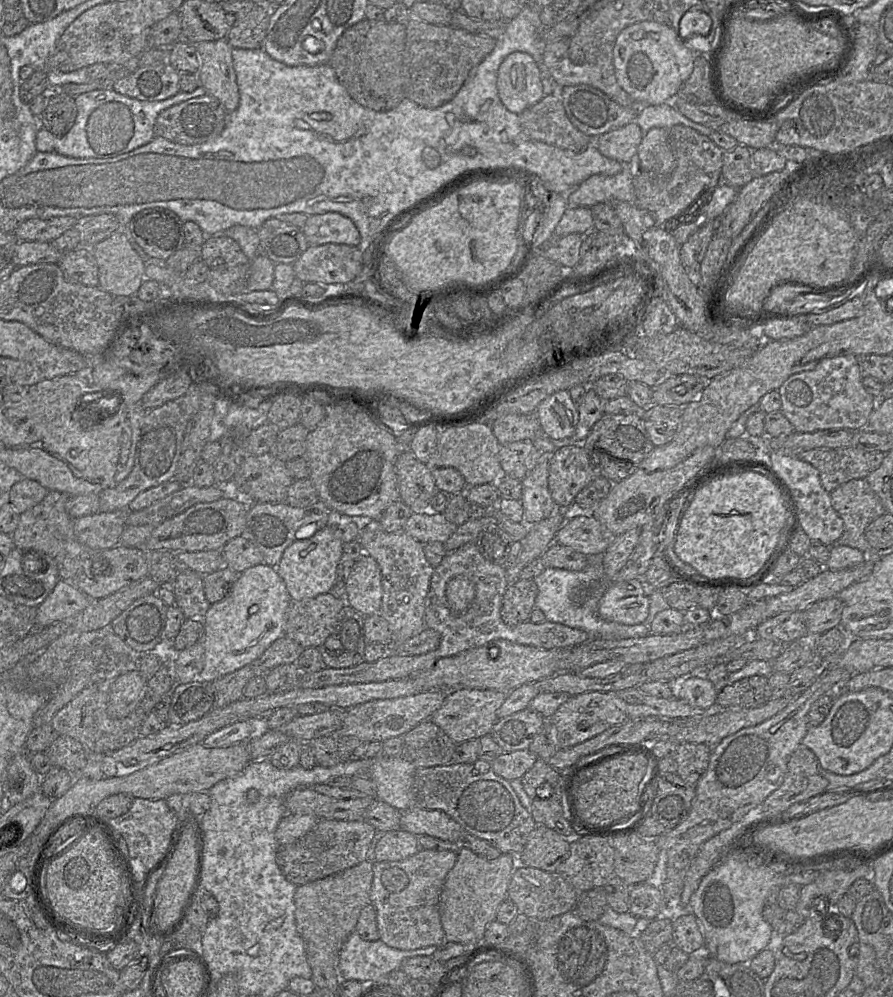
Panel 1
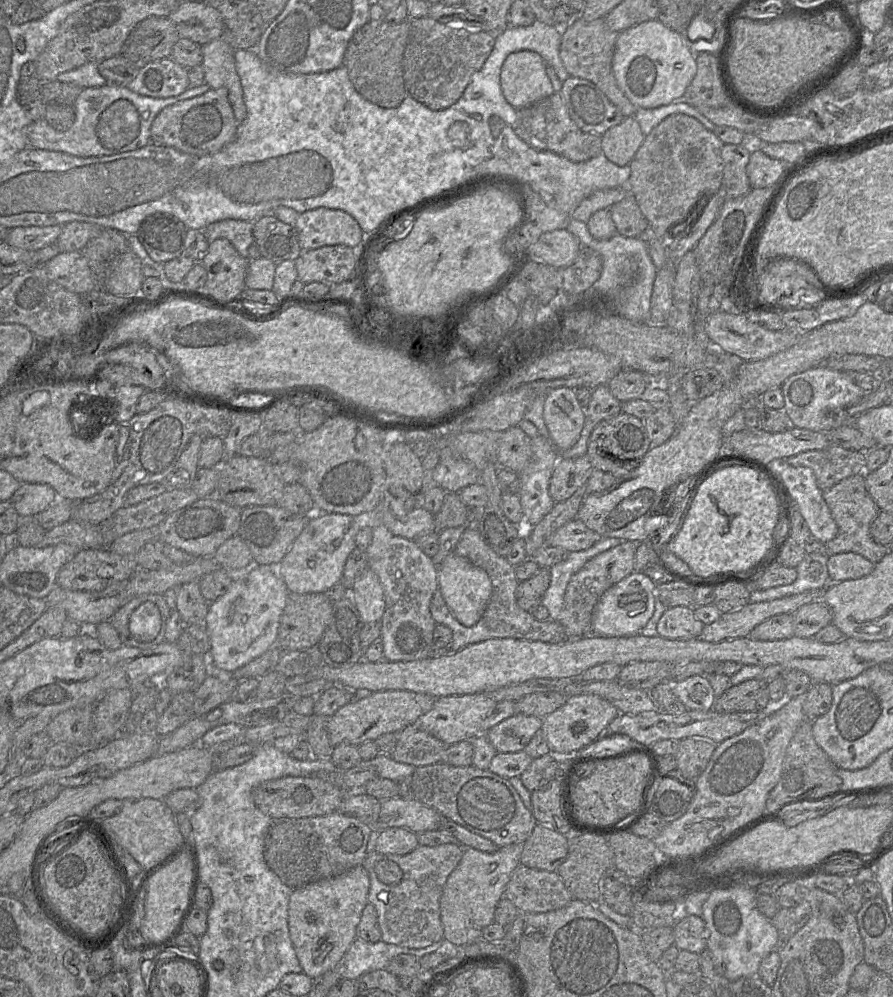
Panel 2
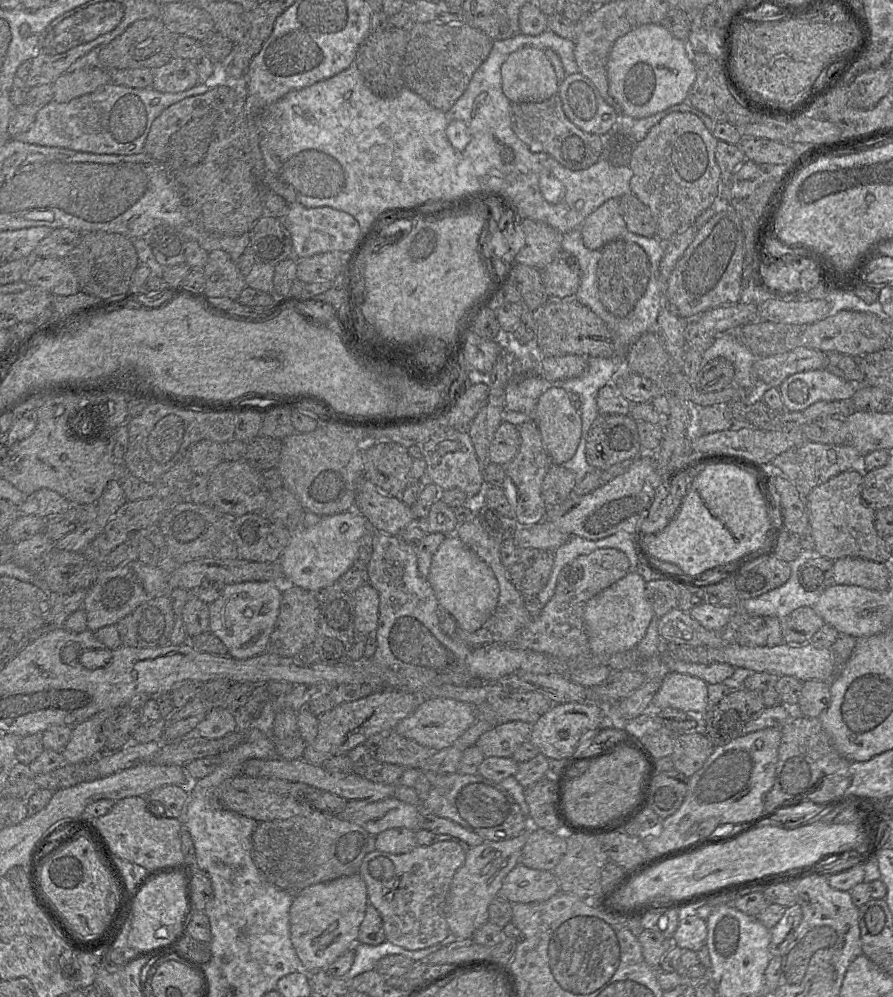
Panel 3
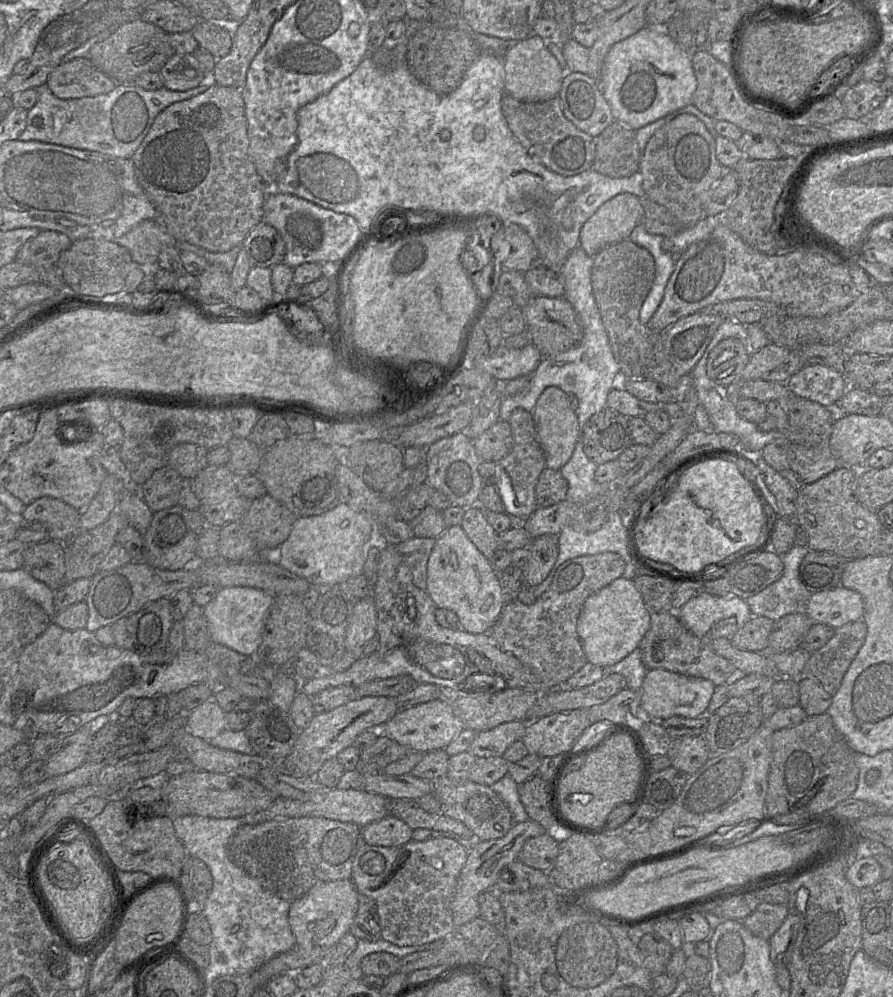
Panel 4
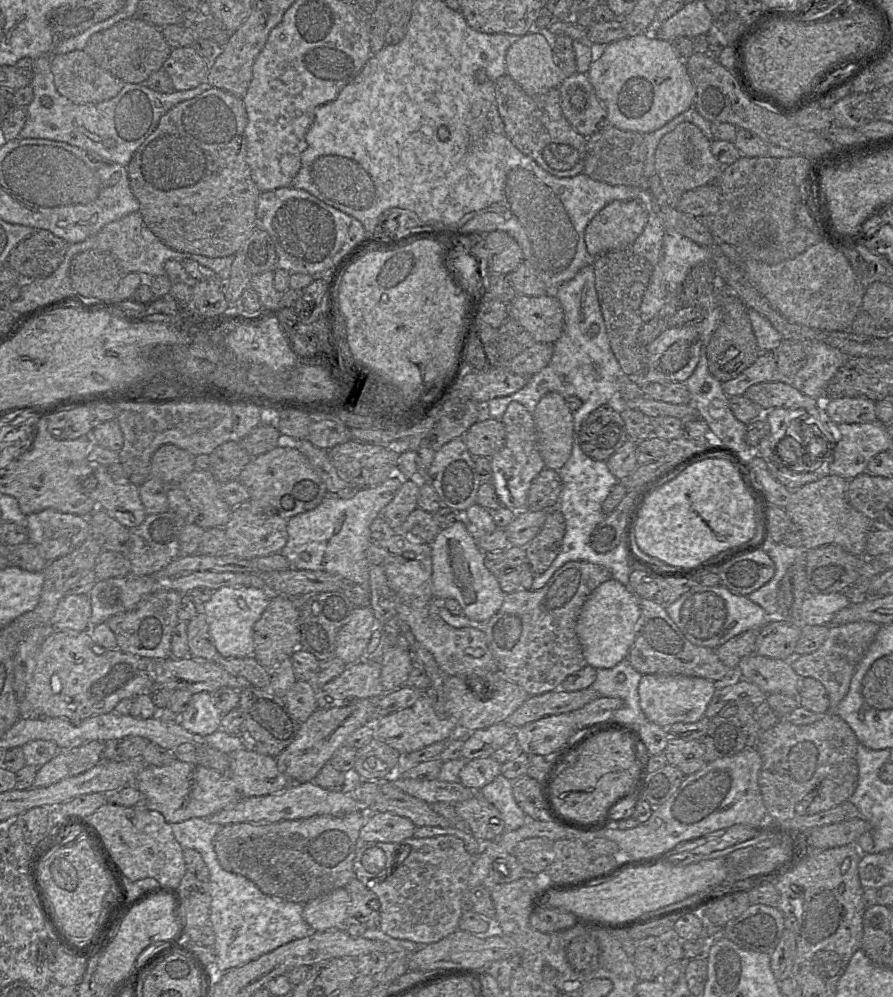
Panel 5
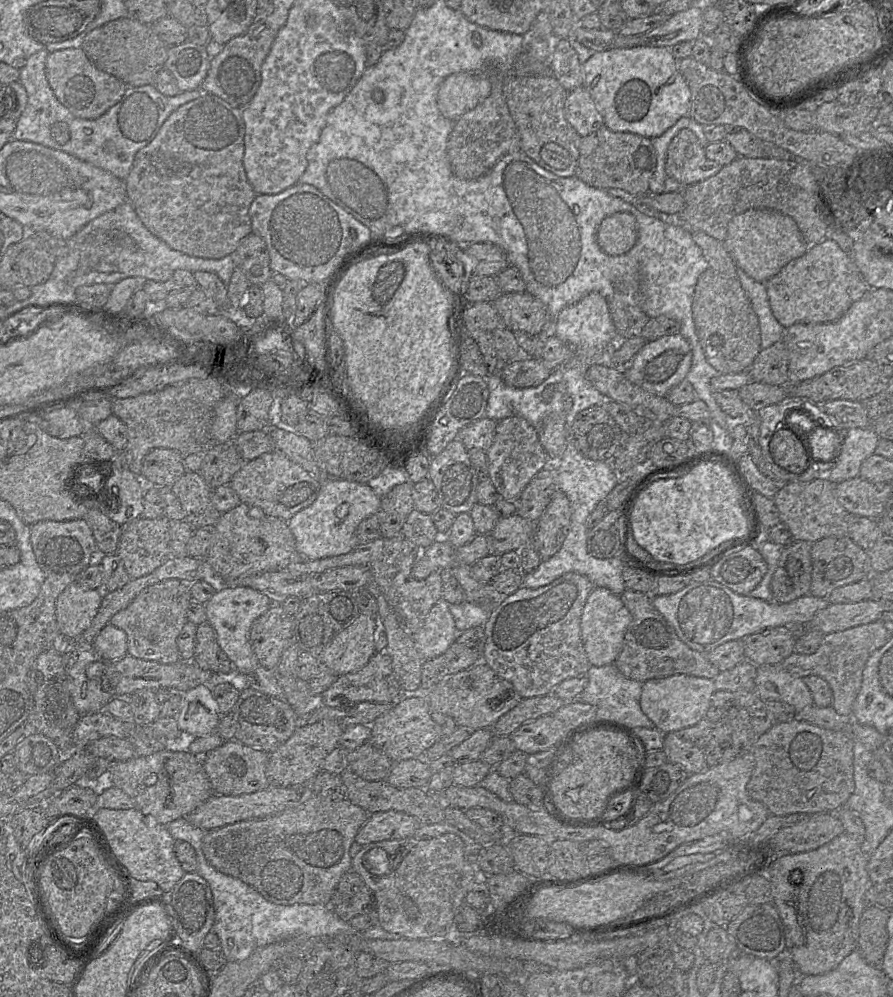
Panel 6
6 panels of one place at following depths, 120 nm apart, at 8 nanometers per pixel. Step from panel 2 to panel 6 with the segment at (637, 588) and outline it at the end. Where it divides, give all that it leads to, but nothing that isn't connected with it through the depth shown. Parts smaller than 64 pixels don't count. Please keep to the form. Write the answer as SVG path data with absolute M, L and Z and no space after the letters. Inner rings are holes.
M595 587L589 594L581 616L582 644L591 666L613 664L622 650L625 633L631 622L631 615L621 595L604 587Z

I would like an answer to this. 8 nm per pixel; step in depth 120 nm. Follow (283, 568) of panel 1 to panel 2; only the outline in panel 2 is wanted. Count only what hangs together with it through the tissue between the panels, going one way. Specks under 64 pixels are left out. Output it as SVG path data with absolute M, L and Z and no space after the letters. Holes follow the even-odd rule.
M315 512L277 567L290 593L324 593L338 583L349 554L356 546L355 536L366 518L340 513Z

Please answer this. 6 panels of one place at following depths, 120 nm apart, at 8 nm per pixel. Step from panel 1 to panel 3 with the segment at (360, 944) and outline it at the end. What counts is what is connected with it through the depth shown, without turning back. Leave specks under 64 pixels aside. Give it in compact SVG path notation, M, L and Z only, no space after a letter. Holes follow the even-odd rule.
M451 933L441 942L431 947L410 951L400 946L396 946L389 941L385 941L377 946L370 946L364 943L357 942L354 949L354 960L348 971L346 978L348 981L352 980L359 974L374 970L377 962L388 955L402 955L413 961L421 961L428 955L438 951L444 946L449 945L457 940Z

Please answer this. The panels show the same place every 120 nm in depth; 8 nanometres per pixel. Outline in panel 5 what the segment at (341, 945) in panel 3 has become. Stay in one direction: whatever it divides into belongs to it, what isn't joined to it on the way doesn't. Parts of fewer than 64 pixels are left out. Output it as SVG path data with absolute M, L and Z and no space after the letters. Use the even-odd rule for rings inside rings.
M338 888L303 905L303 919L315 932L344 929L350 896L345 888Z

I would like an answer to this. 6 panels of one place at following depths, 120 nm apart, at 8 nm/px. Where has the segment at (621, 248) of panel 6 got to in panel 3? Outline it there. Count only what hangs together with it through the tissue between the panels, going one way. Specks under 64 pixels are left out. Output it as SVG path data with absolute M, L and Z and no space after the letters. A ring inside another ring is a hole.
M619 198L606 201L581 225L582 240L590 250L600 250L606 244L623 238L627 231Z

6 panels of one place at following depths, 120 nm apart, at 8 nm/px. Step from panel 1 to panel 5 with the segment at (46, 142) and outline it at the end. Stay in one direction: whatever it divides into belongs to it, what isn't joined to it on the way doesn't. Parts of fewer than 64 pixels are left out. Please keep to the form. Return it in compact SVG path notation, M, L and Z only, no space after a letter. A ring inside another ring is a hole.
M52 54L42 55L32 62L33 79L30 86L34 98L26 107L26 123L17 138L64 142L94 152L125 167L130 163L136 150L155 131L161 117L168 110L212 87L203 82L193 89L160 93L150 89L145 83L124 84L122 90L112 99L98 103L75 104L58 93L50 69L51 56ZM108 138L116 141L114 148L108 149L104 146L103 141Z

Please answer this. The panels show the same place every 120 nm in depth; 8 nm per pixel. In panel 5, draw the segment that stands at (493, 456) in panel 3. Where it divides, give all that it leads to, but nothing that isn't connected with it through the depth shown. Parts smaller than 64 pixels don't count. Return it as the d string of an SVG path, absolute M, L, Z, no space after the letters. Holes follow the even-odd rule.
M483 416L466 431L462 439L472 456L491 458L503 448L506 431L501 419Z

